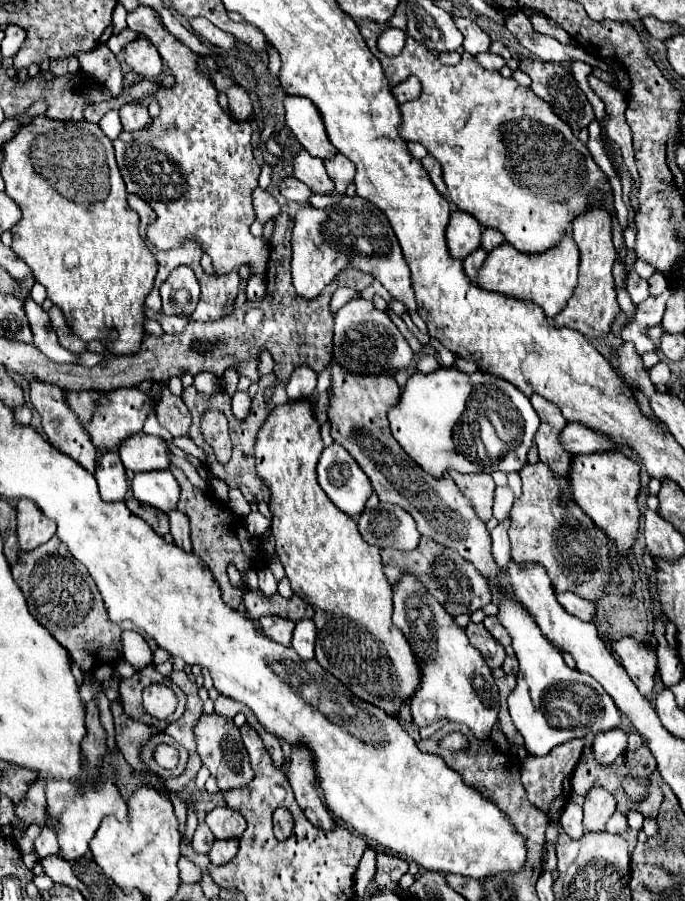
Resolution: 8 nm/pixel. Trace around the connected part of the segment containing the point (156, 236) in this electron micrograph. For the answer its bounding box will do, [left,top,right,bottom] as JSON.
[113,5,269,275]

